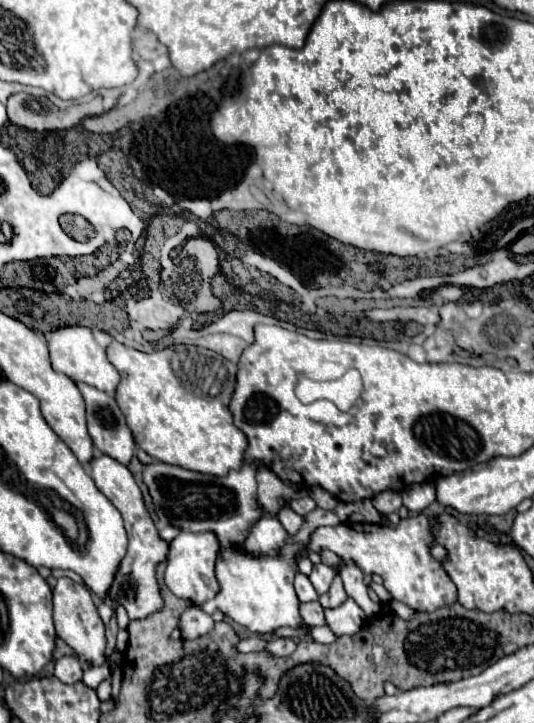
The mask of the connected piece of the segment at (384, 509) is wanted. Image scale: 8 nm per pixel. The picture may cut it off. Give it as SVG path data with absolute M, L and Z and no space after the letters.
M385 490L373 498L373 504L381 514L397 512L401 508L401 494L395 490Z

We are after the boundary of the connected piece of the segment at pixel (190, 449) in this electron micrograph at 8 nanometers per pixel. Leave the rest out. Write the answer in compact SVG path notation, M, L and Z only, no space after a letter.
M113 342L107 348L109 362L119 370L121 384L117 386L117 404L133 430L135 444L159 462L181 466L193 472L209 476L225 476L229 470L239 470L245 460L245 450L249 446L245 434L233 424L233 414L229 402L237 384L237 366L211 350L199 346L169 346L161 352L139 352Z

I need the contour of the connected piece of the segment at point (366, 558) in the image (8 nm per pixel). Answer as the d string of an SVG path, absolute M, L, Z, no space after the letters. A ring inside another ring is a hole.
M417 514L401 520L395 528L385 524L337 524L337 526L319 526L311 532L309 542L301 546L295 554L295 560L307 556L307 552L321 552L323 548L333 550L341 560L353 560L365 574L379 574L385 582L385 588L391 592L393 600L405 602L417 612L433 612L433 608L449 606L457 600L457 590L453 582L441 568L441 564L429 554L429 542L433 534L429 530L429 518Z

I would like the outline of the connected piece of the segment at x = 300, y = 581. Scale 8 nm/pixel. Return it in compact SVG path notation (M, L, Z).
M297 572L297 576L295 576L295 592L297 592L301 602L311 602L311 600L319 598L319 594L315 592L309 578L305 574L301 574L301 572Z

